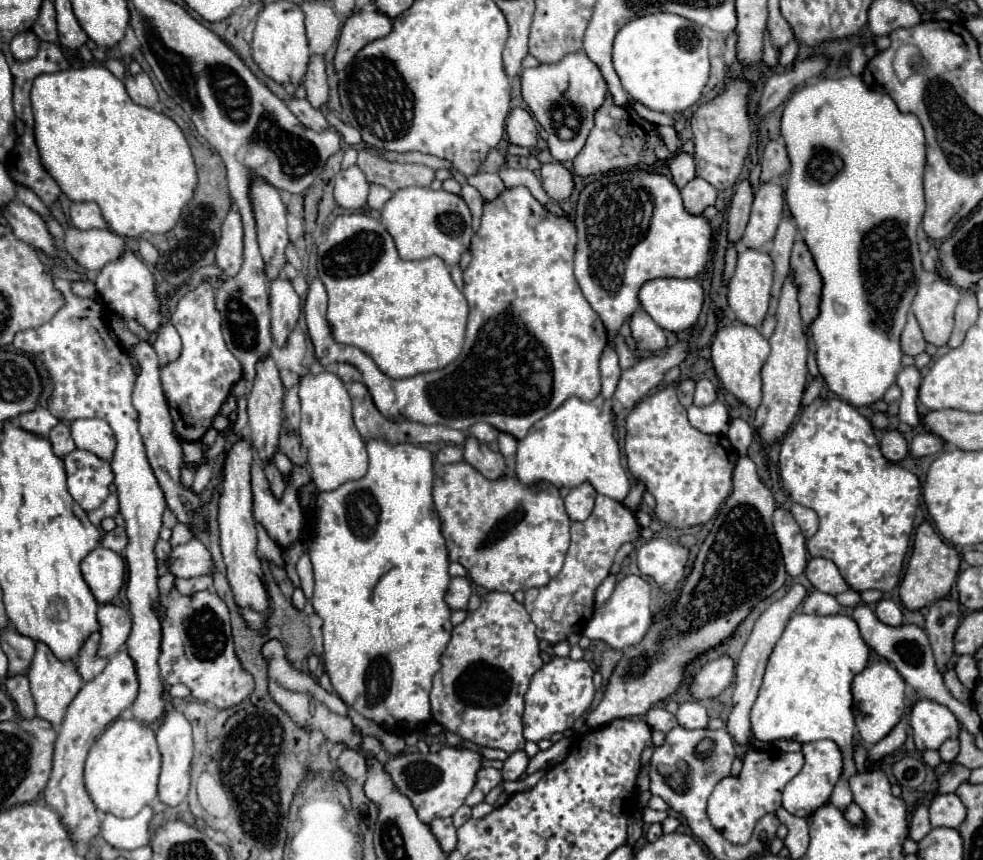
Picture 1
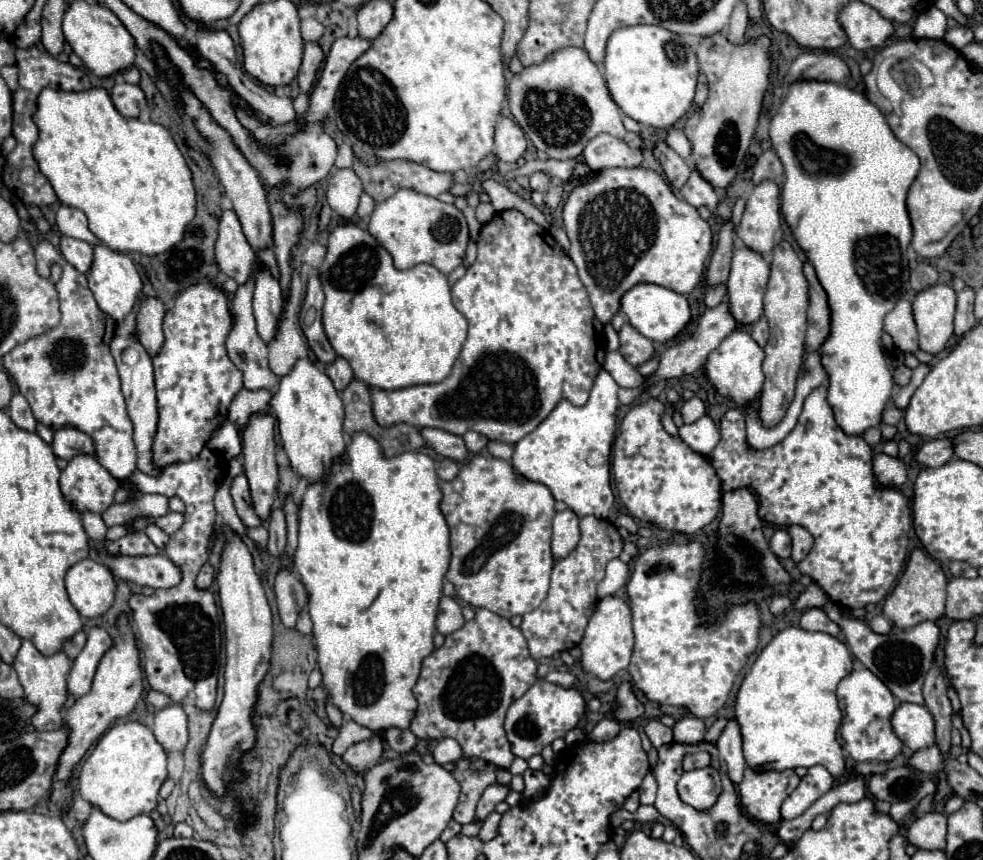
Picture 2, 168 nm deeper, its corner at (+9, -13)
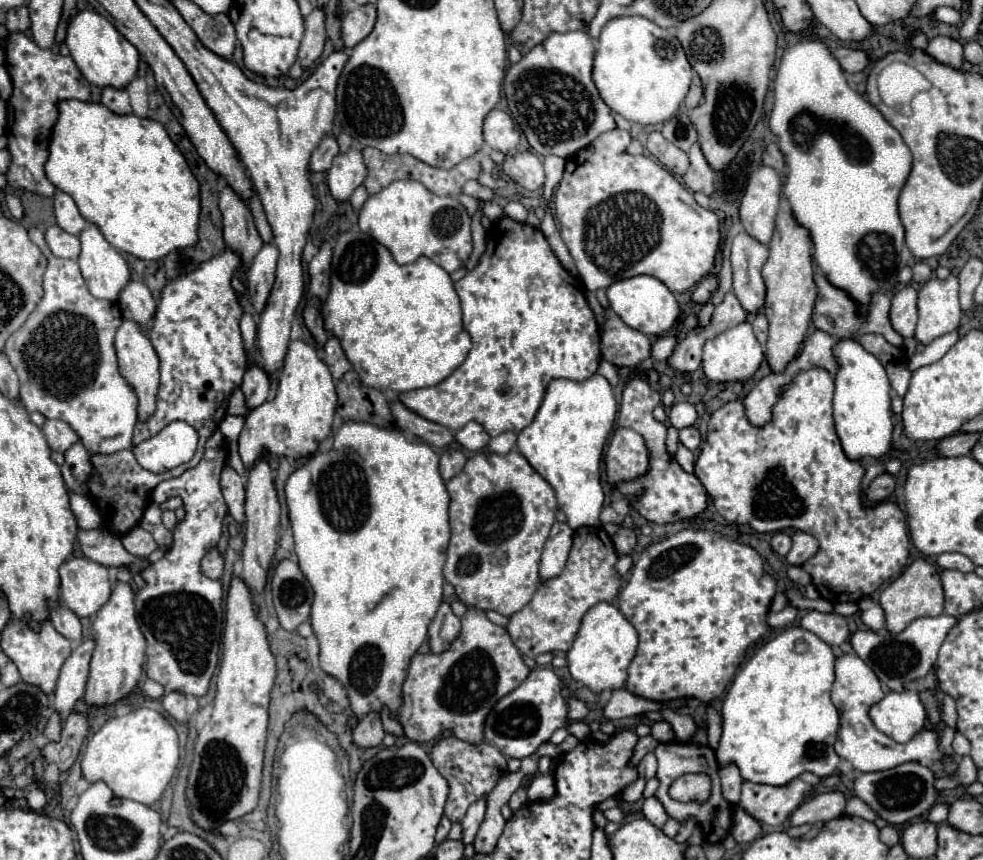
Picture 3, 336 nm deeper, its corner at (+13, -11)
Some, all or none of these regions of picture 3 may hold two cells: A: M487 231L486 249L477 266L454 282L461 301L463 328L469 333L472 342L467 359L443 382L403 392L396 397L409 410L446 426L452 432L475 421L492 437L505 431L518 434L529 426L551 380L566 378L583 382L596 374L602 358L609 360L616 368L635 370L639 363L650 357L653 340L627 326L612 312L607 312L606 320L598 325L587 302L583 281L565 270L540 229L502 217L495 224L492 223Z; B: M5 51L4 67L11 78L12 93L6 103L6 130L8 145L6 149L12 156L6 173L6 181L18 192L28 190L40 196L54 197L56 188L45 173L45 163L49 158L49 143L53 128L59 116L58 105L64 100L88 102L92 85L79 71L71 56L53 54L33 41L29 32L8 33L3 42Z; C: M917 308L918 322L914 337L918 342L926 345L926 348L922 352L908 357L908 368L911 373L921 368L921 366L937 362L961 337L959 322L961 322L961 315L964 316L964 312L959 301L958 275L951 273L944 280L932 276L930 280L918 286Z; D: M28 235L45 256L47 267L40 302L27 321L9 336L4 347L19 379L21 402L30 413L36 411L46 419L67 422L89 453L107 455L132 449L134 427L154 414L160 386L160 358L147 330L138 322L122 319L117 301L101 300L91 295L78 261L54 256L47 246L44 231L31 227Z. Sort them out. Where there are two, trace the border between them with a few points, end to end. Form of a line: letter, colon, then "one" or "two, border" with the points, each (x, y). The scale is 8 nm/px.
A: two, border (600, 325), (599, 349), (602, 357)
B: one
C: two, border (958, 331), (953, 330), (939, 335), (926, 345)
D: two, border (122, 319), (113, 336), (113, 346), (118, 370), (136, 395), (137, 419), (139, 421)

